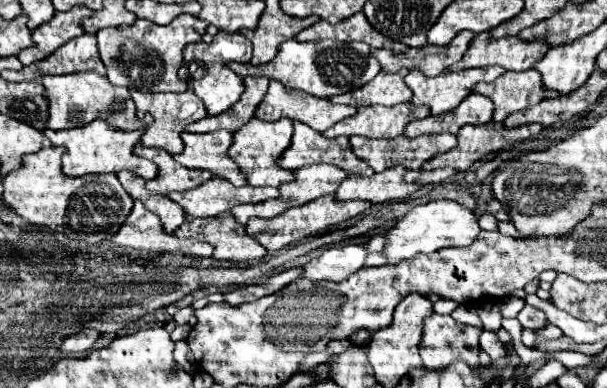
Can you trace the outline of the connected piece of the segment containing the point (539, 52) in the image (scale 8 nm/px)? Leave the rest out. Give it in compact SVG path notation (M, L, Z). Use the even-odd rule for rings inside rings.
M479 33L471 41L467 53L459 63L451 67L451 71L471 69L471 67L489 67L489 65L501 65L507 71L527 71L531 69L547 49L537 43L521 41L519 37L503 37L503 39L491 39L489 33Z

